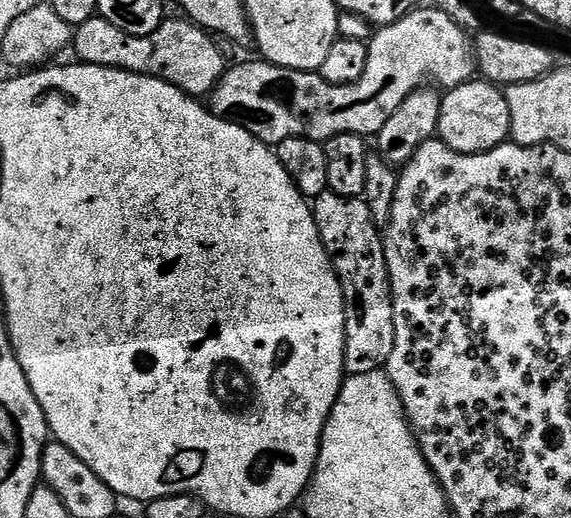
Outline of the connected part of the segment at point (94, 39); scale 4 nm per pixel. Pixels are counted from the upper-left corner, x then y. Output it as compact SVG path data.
M93 17L81 24L73 34L73 51L80 63L88 66L117 68L141 76L153 76L173 84L190 98L203 100L215 89L229 68L229 61L219 51L220 43L208 31L186 17L164 17L163 22L149 36L129 36L109 20Z

